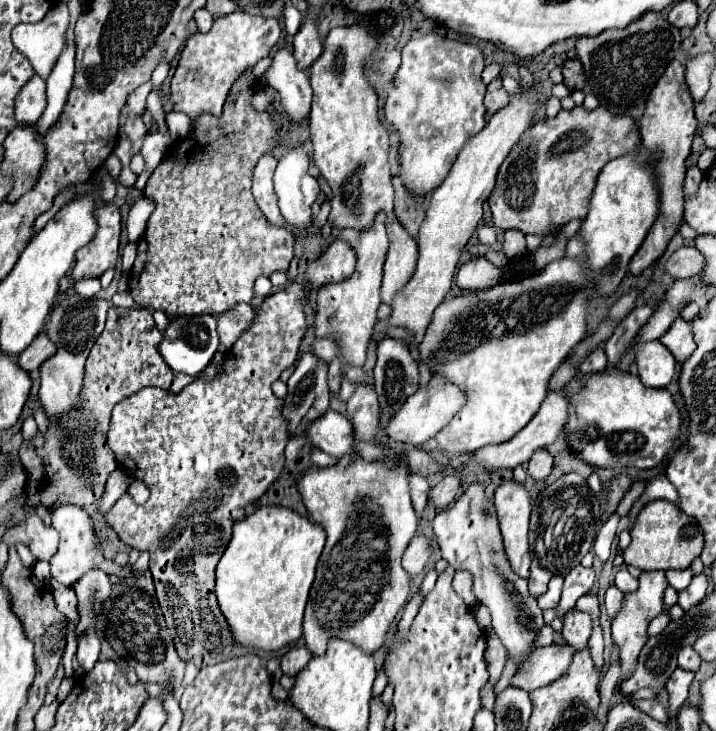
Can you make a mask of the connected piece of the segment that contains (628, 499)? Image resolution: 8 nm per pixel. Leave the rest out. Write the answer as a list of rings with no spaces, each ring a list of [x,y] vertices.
[[[641,482],[641,484],[635,484],[635,486],[631,488],[631,492],[629,492],[629,494],[623,498],[623,502],[619,504],[617,514],[619,514],[619,516],[623,516],[623,514],[625,514],[625,512],[631,508],[631,504],[633,504],[633,502],[639,498],[639,494],[641,494],[641,492],[643,492],[643,482]]]

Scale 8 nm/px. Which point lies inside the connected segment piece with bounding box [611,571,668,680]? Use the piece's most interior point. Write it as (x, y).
(629, 628)

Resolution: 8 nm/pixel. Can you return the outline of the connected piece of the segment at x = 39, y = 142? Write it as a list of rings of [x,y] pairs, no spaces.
[[[17,126],[7,134],[5,142],[5,170],[15,176],[13,192],[7,202],[17,202],[27,190],[31,190],[39,178],[39,170],[45,164],[43,136],[33,126]]]

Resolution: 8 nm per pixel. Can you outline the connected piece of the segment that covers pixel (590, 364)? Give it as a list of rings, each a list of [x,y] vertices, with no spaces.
[[[597,348],[593,350],[587,360],[579,366],[579,372],[581,374],[595,374],[595,372],[603,372],[607,368],[607,356],[603,352],[603,348]]]

